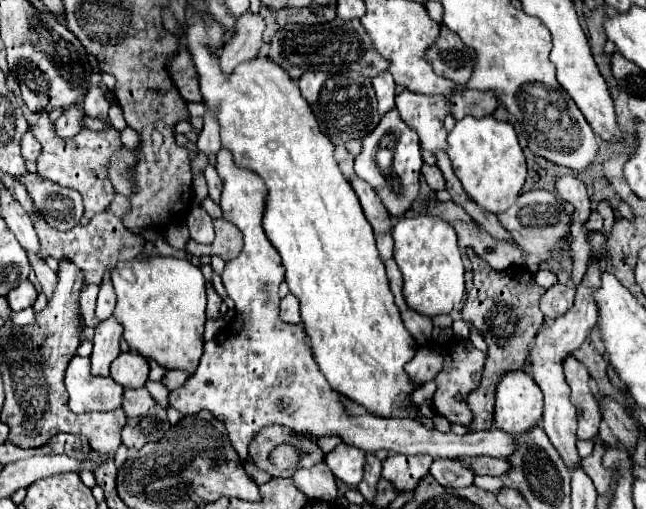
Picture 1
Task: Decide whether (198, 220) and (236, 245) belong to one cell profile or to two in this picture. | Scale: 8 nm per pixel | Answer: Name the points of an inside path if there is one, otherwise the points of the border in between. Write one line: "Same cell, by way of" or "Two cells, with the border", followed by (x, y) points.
Two cells, with the border (191, 239), (193, 239), (193, 241), (196, 241), (197, 243), (202, 243), (203, 245), (213, 244), (215, 232), (212, 218)

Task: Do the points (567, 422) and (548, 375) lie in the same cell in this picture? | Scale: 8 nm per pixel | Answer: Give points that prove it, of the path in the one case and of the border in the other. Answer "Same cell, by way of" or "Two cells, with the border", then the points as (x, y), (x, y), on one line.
Same cell, by way of (561, 413)

